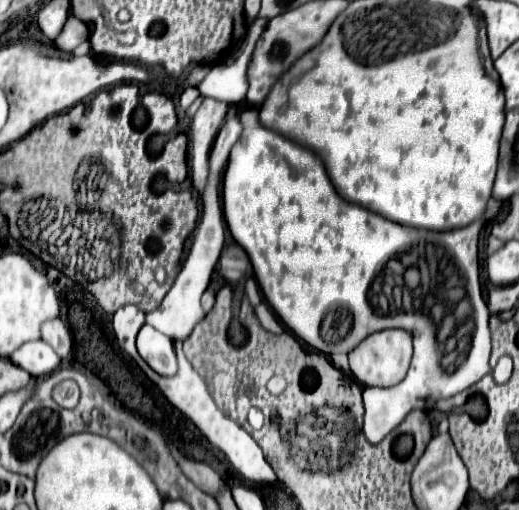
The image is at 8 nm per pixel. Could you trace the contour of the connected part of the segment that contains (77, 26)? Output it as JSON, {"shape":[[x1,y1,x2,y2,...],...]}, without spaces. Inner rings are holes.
{"shape":[[69,16,69,24,65,24,65,32,61,32,55,44,63,52,73,52,73,48,85,40,87,40,87,26,75,16]]}

